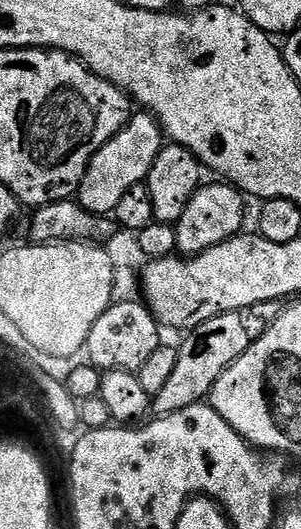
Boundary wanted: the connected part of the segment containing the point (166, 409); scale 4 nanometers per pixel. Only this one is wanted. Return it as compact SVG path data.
M261 302L252 304L248 308L240 308L232 312L224 312L220 316L212 316L195 330L189 331L186 338L178 346L176 368L169 377L164 388L153 395L152 410L155 415L161 416L180 412L180 408L197 406L205 403L210 397L210 390L220 380L220 376L232 365L268 328L282 315L282 302Z

